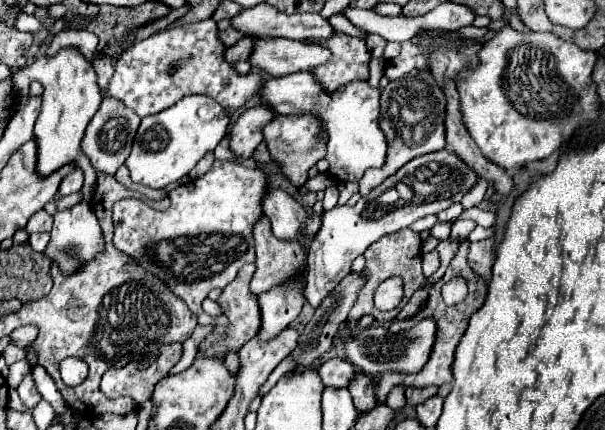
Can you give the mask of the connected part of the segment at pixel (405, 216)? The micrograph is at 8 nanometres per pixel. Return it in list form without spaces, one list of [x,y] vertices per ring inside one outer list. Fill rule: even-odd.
[[[442,149],[436,153],[420,155],[400,167],[392,177],[382,181],[378,187],[374,187],[364,199],[360,199],[354,207],[342,205],[334,207],[330,211],[324,211],[322,215],[322,225],[312,239],[308,259],[306,259],[306,299],[312,307],[318,307],[320,301],[326,297],[342,277],[348,275],[354,257],[362,255],[374,241],[388,233],[396,233],[400,229],[410,227],[416,219],[426,217],[426,215],[436,215],[444,209],[448,209],[454,201],[460,201],[462,195],[474,185],[476,173],[460,161],[454,153]],[[396,183],[406,183],[412,189],[412,199],[396,199],[392,203],[384,203],[382,195],[384,191],[390,191],[396,187]]]

